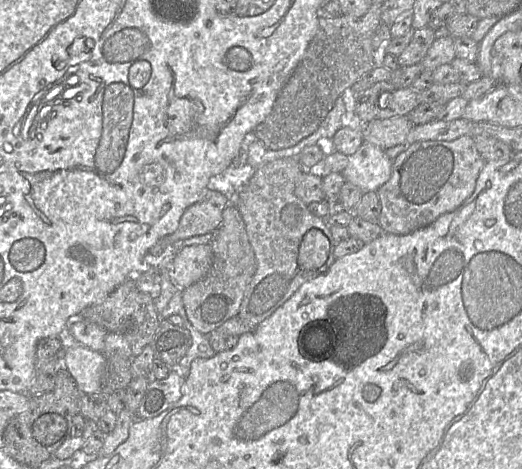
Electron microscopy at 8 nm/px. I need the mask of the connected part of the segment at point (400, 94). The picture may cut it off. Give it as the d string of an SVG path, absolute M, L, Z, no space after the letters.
M412 88L384 92L376 101L376 116L378 119L406 116L418 105L418 93Z

